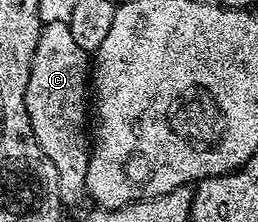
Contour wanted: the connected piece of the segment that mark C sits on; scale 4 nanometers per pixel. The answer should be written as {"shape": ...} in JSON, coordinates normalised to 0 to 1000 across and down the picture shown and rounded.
{"shape":[[[178,104],[143,194],[128,266],[128,320],[112,356],[112,410],[97,410],[97,464],[128,554],[128,608],[159,644],[159,680],[190,698],[205,752],[221,752],[221,860],[248,928],[326,901],[337,865],[329,788],[345,770],[353,653],[345,649],[345,491],[322,468],[345,455],[345,248],[298,212],[283,140],[260,104]]]}

